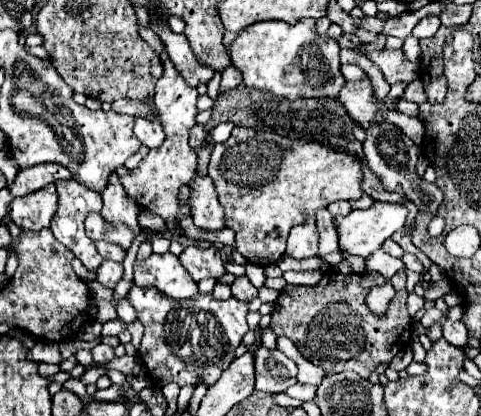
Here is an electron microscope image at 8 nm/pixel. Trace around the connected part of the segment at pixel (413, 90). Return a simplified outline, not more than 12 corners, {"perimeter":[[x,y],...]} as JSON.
{"perimeter":[[422,79],[410,83],[402,99],[417,103],[427,101]]}

